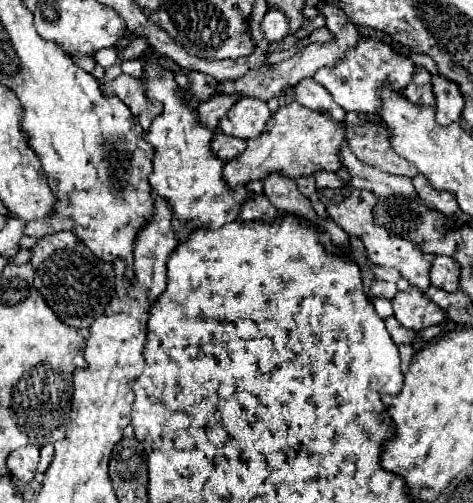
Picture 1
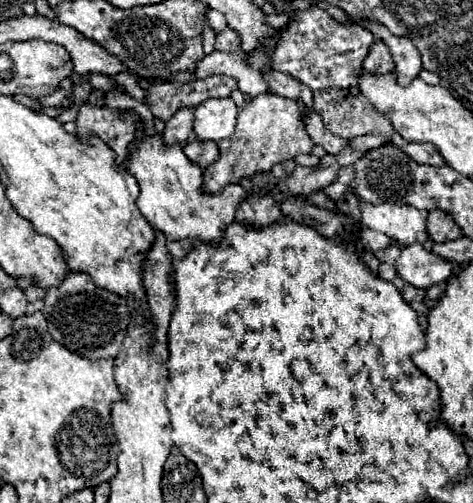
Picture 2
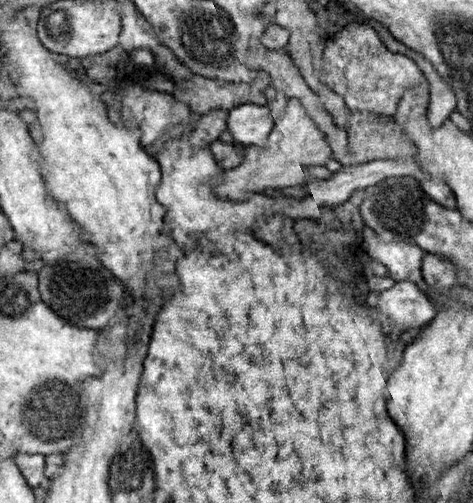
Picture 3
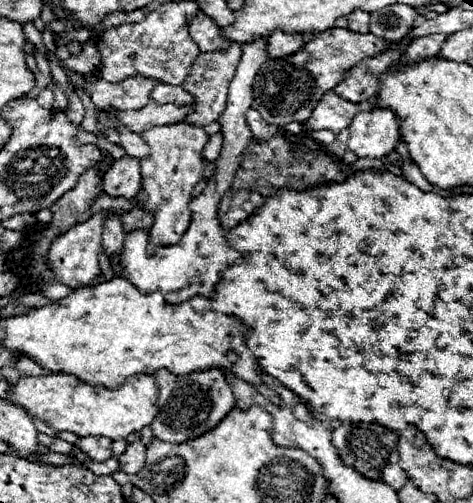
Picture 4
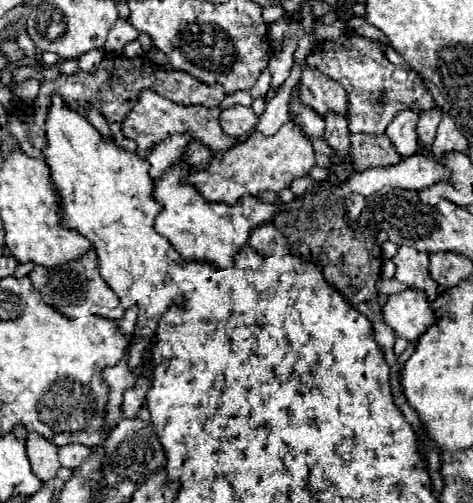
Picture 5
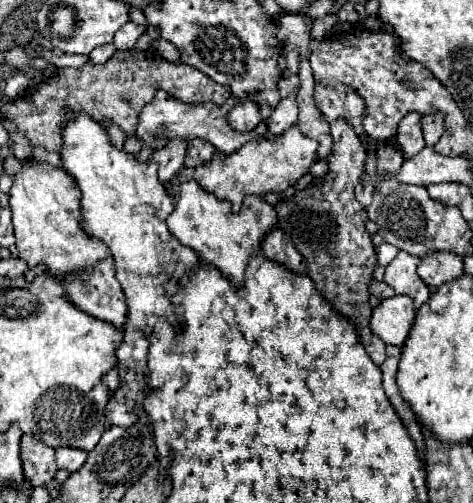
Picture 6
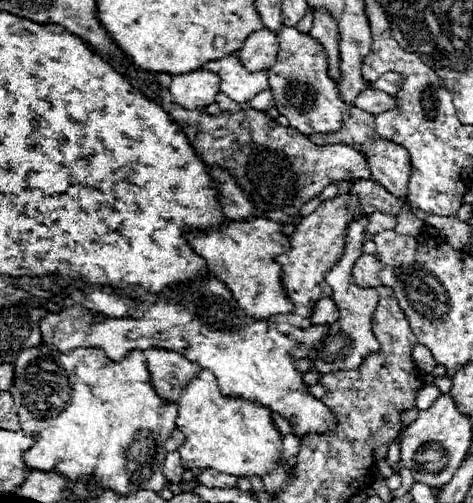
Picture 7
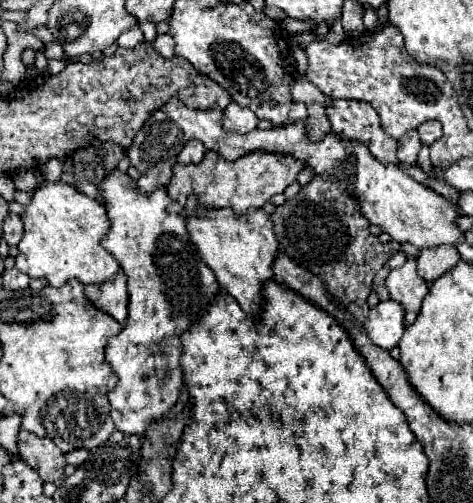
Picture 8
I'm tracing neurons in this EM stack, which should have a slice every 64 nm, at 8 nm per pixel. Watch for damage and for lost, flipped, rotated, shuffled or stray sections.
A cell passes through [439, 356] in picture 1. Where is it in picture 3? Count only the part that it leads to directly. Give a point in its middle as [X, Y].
[455, 368]

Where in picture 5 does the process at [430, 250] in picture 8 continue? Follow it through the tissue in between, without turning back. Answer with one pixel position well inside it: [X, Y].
[448, 269]

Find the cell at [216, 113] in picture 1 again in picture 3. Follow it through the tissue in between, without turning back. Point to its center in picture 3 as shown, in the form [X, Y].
[210, 127]

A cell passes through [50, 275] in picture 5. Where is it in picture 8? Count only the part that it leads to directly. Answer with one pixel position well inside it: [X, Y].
[112, 298]

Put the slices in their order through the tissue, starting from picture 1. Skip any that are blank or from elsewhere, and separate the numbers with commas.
1, 2, 3, 4, 5, 6, 7, 8

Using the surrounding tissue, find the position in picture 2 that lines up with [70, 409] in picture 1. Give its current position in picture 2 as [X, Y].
[112, 444]

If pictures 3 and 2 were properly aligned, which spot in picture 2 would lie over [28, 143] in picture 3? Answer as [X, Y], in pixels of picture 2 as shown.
[4, 190]

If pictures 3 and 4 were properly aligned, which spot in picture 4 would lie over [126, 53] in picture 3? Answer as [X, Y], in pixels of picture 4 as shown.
[3, 253]

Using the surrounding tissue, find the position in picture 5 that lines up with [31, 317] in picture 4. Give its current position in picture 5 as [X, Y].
[72, 107]

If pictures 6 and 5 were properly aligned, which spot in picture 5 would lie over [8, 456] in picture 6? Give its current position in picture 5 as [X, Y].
[16, 452]

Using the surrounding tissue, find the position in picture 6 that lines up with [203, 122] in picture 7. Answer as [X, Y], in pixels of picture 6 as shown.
[358, 307]

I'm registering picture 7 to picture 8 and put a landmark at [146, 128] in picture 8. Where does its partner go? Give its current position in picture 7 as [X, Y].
[341, 363]

